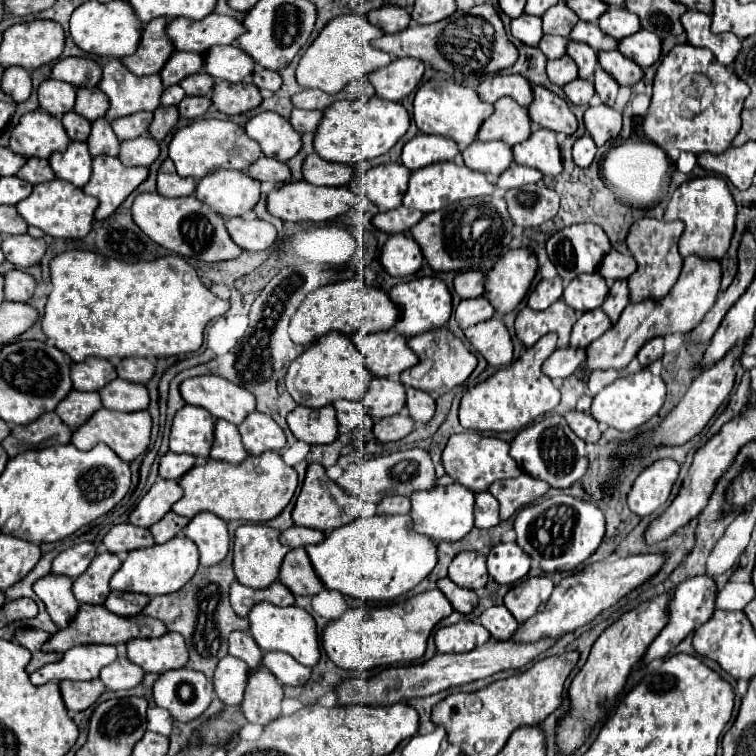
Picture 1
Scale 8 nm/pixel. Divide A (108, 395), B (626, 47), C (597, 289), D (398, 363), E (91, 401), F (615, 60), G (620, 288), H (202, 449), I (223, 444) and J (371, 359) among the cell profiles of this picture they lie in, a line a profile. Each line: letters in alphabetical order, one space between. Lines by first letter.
A
B
C
D J
E
F
G
H
I

